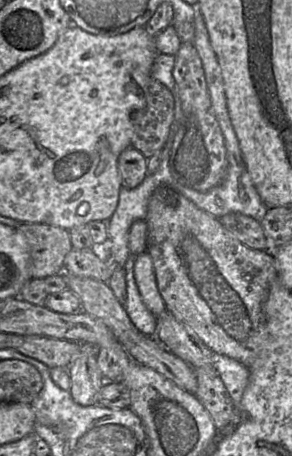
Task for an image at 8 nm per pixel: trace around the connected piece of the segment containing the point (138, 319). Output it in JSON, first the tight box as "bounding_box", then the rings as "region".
{"bounding_box":[124,256,157,336],"region":[[[130,256],[124,264],[126,272],[127,295],[125,309],[136,328],[147,336],[156,334],[157,319],[145,305],[135,279],[135,263],[137,256]]]}

